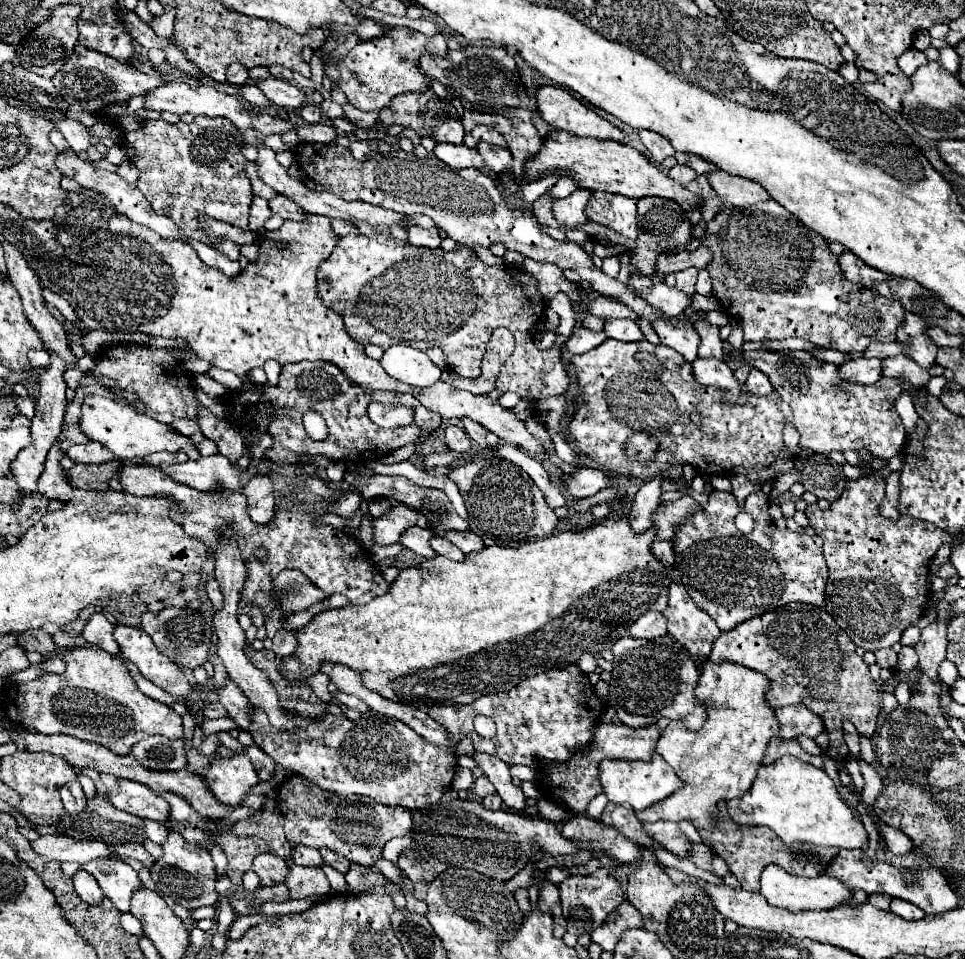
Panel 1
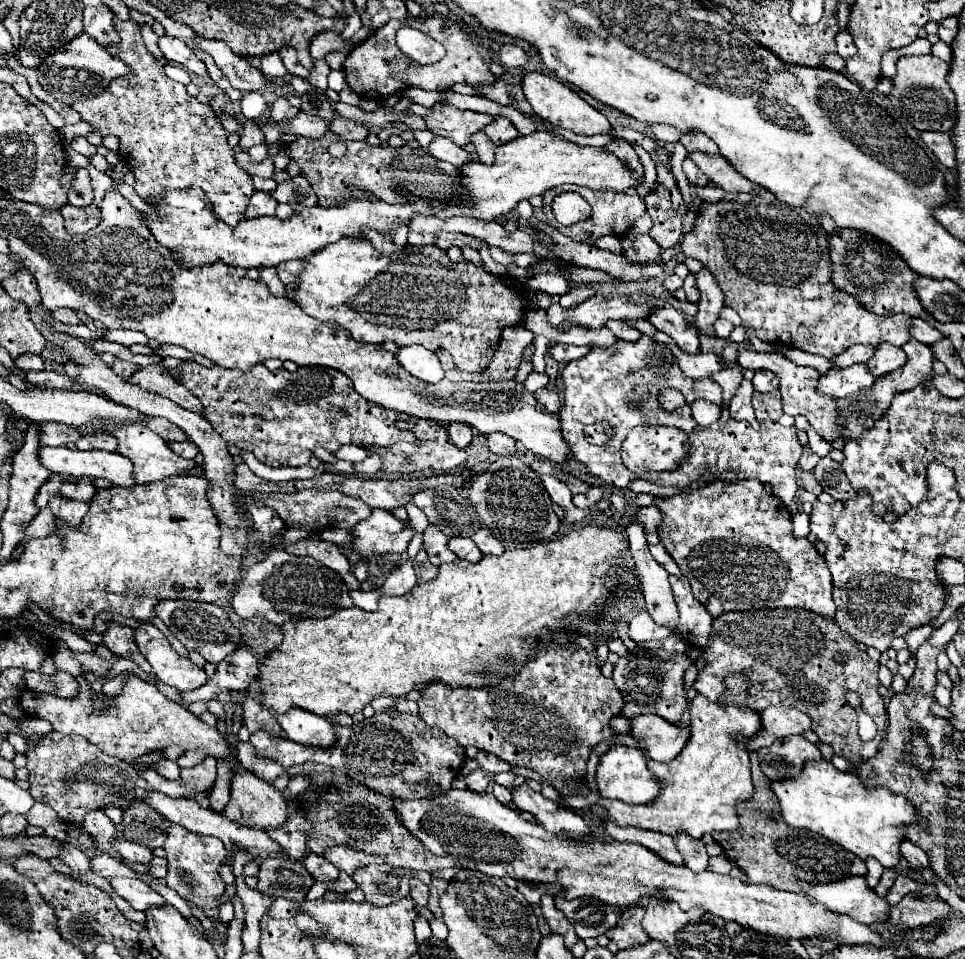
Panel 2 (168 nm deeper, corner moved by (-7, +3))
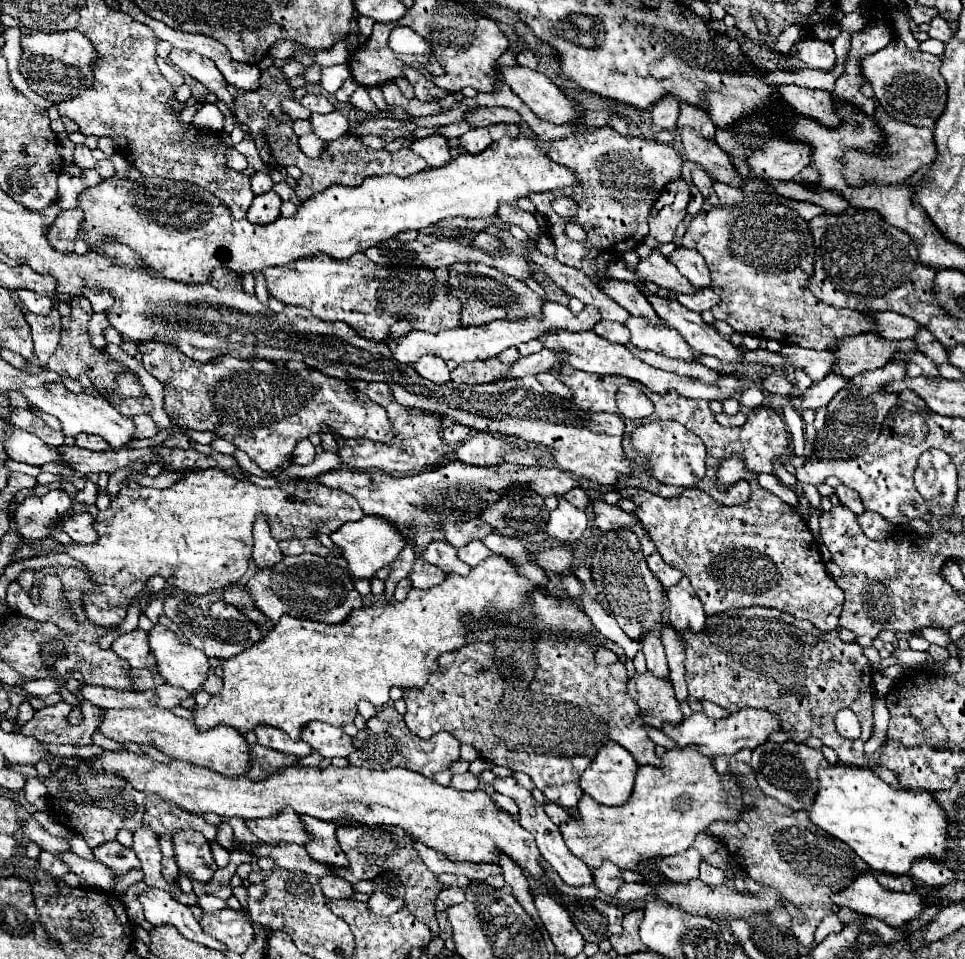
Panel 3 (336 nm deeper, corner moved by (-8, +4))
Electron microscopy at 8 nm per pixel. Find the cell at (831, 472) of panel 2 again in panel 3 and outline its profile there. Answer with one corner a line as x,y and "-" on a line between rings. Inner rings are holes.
841,484
841,486
835,488
835,494
841,500
841,504
845,504
851,510
855,510
855,514
863,514
865,512
865,508
861,504
861,498
859,498
859,494
855,490
851,490
851,488
847,488
847,486

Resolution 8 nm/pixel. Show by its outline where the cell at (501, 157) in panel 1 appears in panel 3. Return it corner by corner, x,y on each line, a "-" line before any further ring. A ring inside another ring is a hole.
473,128
469,132
465,132
461,136
461,146
465,148
465,152
469,154
479,154
483,152
487,146
491,146
491,136
487,128

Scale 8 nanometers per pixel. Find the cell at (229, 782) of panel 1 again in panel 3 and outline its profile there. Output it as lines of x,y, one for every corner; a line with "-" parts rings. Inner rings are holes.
281,810
279,814
271,818
257,818
257,820
245,820
247,828
265,844
305,844
309,840
309,834
305,832
303,824
299,822
299,816
295,810

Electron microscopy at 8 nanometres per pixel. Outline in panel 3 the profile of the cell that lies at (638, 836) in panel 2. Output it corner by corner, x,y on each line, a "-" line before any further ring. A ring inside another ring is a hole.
689,848
671,858
655,858
655,868
673,882
689,882
699,876
701,860
703,856
695,848

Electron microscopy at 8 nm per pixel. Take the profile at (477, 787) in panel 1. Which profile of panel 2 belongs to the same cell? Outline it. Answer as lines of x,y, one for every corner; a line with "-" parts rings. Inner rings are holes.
476,769
472,771
466,779
466,787
472,789
472,791
486,791
488,789
488,783
490,783
490,775
484,771
484,769

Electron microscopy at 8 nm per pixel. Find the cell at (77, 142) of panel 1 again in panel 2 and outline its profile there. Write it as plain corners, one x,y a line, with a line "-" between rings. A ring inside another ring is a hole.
76,137
74,141
72,141
72,149
74,151
78,151
80,155
84,155
84,157
92,157
92,155
96,155
96,147
94,145
90,145
84,137

